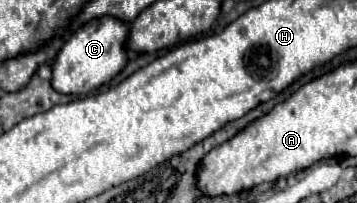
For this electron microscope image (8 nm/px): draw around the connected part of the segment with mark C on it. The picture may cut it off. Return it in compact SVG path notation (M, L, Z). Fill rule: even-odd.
M101 17L85 23L65 41L59 55L55 57L51 87L61 95L87 95L109 83L127 63L127 53L123 47L127 31L129 25L113 17Z

